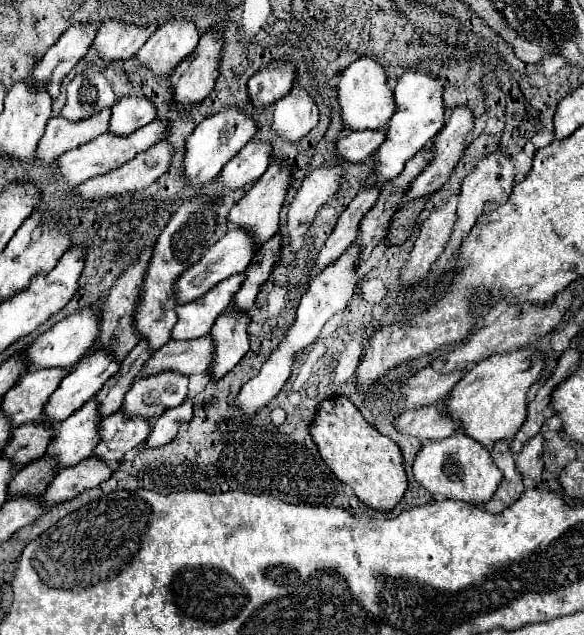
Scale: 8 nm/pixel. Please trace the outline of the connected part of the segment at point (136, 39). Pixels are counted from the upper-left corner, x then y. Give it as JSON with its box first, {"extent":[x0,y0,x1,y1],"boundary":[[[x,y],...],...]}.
{"extent":[91,21,157,63],"boundary":[[[107,21],[95,33],[91,47],[97,49],[99,59],[103,59],[105,63],[113,63],[119,59],[127,61],[151,37],[155,29],[157,29],[155,25],[151,25],[149,29],[141,29],[119,21]]]}

